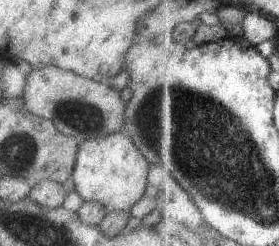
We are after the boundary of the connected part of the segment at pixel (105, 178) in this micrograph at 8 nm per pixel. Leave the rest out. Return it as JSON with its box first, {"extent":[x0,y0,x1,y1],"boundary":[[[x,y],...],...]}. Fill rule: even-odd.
{"extent":[73,131,150,213],"boundary":[[[123,131],[81,141],[76,151],[73,180],[75,191],[86,202],[97,202],[106,213],[129,212],[143,196],[150,165]]]}

